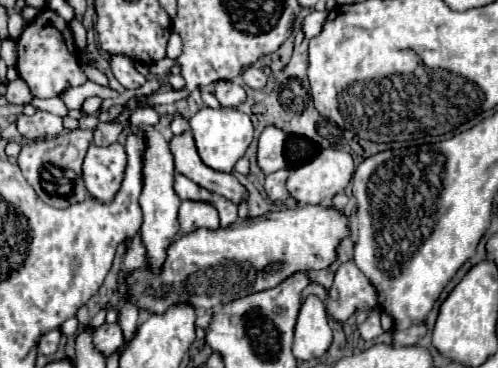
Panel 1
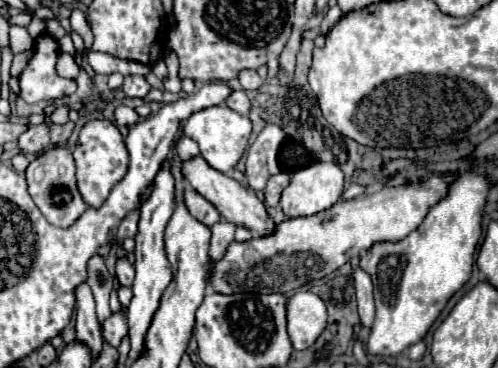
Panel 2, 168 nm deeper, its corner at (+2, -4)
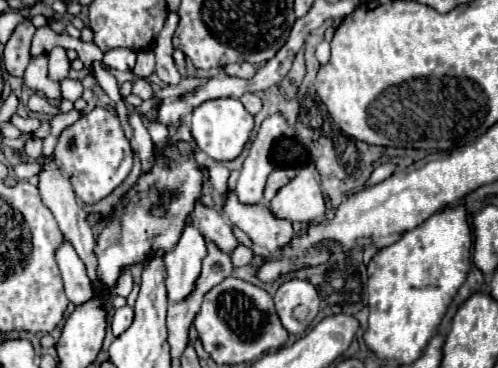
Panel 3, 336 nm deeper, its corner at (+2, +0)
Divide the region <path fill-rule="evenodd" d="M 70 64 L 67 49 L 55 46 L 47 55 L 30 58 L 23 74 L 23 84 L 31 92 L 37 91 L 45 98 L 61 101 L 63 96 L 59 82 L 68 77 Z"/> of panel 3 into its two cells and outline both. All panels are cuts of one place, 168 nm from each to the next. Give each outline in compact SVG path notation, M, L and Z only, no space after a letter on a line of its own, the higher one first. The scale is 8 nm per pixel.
M55 46L48 52L47 57L49 60L48 77L55 82L66 79L71 68L71 61L67 57L67 49Z
M45 54L30 58L30 63L23 74L23 84L31 92L37 91L45 98L61 101L63 96L60 84L48 77L48 65L49 60Z

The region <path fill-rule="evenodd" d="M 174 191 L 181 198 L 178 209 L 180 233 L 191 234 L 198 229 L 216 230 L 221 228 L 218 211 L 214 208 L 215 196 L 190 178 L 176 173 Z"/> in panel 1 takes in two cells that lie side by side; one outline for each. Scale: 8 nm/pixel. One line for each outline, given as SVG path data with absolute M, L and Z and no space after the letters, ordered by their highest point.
M176 173L174 181L174 191L181 198L181 201L196 201L204 202L207 204L213 204L215 196L208 190L205 190L195 182L192 182L190 178Z
M181 201L178 209L180 233L191 234L198 229L221 228L218 211L213 204L196 201Z

